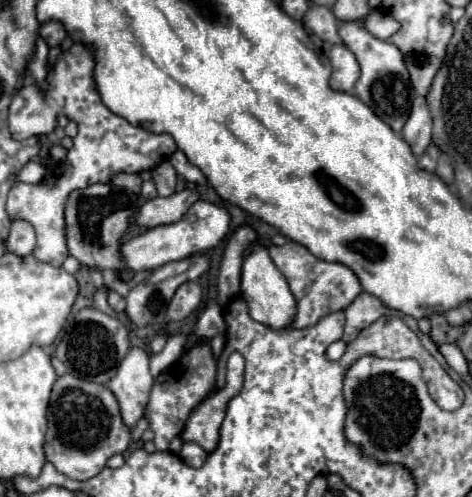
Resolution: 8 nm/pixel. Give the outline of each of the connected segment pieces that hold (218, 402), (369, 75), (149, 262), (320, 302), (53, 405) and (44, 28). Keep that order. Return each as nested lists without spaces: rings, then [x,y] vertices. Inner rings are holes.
[[[233,353],[229,357],[229,373],[227,383],[221,389],[215,389],[213,395],[205,397],[201,405],[189,415],[185,429],[181,433],[183,443],[197,443],[207,453],[213,453],[219,443],[219,429],[227,413],[229,401],[239,395],[243,387],[243,357],[239,353]]]
[[[345,21],[339,27],[339,37],[347,45],[347,49],[357,57],[361,67],[361,77],[355,83],[355,95],[369,107],[373,107],[375,115],[383,119],[395,133],[399,133],[409,117],[409,95],[411,95],[411,81],[405,67],[403,53],[389,41],[381,41],[373,37],[363,21]]]
[[[197,201],[195,205],[191,205],[191,209],[185,213],[185,217],[181,221],[171,223],[171,225],[159,225],[155,229],[149,229],[143,235],[137,235],[137,237],[125,241],[123,249],[121,249],[125,263],[129,265],[129,269],[139,273],[143,269],[157,269],[169,261],[181,261],[195,253],[205,253],[205,251],[217,247],[225,239],[225,235],[229,231],[229,221],[231,221],[231,217],[225,207],[217,207],[207,201]]]
[[[287,241],[281,247],[271,245],[269,255],[271,255],[275,267],[285,275],[285,279],[291,287],[291,293],[295,295],[295,301],[297,301],[297,311],[291,321],[293,329],[313,327],[321,317],[345,309],[363,291],[355,273],[347,265],[317,259],[313,253],[309,253],[309,249],[305,249],[303,245],[295,243],[295,241]]]
[[[71,373],[57,377],[47,411],[45,433],[45,457],[55,469],[71,479],[87,481],[101,473],[107,459],[115,453],[123,453],[129,445],[131,429],[119,415],[119,405],[113,393],[105,385],[81,381]]]
[[[47,21],[47,23],[41,25],[39,35],[47,41],[49,47],[57,47],[65,39],[67,31],[65,31],[65,27],[63,27],[61,21]]]

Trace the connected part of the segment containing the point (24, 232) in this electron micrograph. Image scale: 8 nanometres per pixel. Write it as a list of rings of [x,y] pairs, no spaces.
[[[13,221],[11,233],[5,241],[5,247],[9,253],[15,255],[29,255],[35,249],[35,233],[33,227],[27,221]]]

